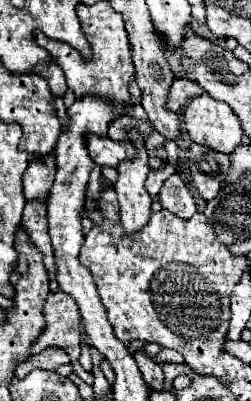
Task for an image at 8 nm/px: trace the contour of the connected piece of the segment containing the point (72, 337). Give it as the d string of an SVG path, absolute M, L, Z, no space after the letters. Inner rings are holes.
M62 290L52 292L44 304L44 316L46 316L46 330L32 346L32 354L38 354L44 350L44 340L48 340L48 346L60 346L68 352L72 362L78 362L80 358L80 336L82 336L82 322L78 304Z

